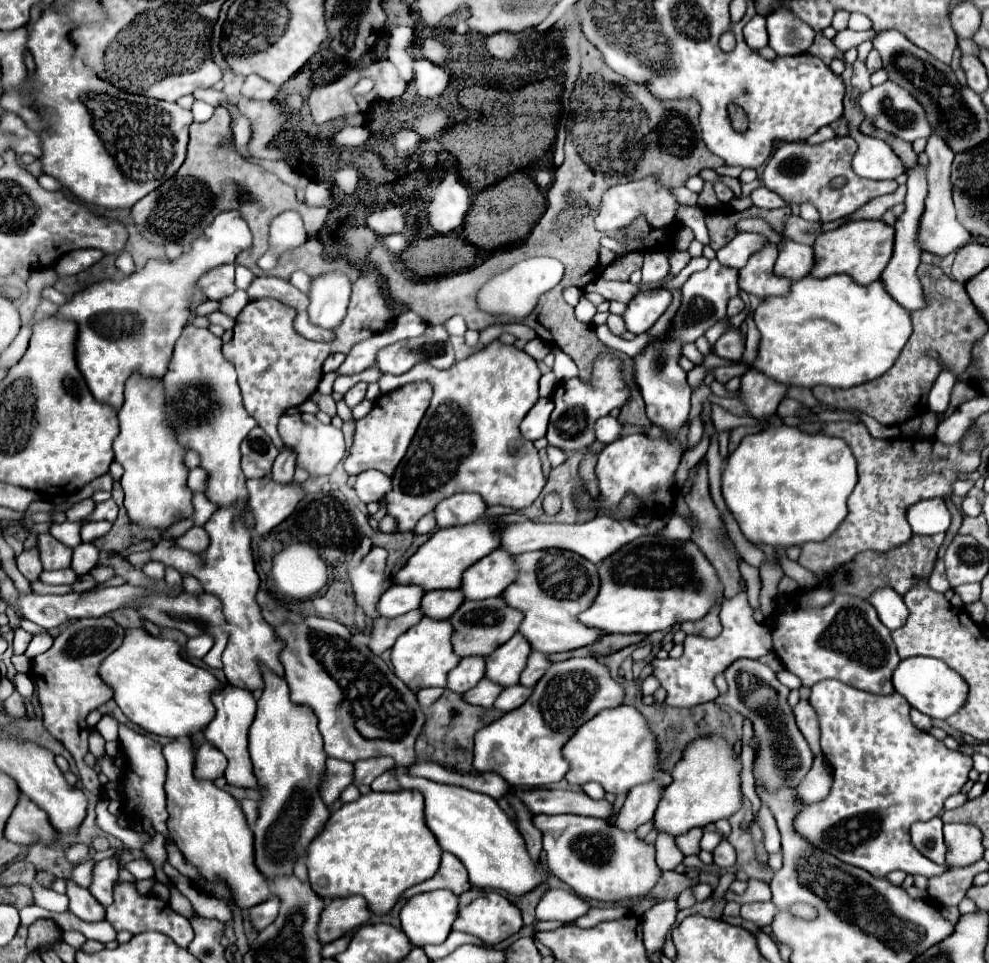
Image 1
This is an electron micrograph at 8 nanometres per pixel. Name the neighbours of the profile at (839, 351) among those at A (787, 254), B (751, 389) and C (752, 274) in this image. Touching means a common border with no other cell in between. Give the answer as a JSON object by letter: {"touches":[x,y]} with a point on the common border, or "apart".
{"A":{"touches":[801,278]},"B":{"touches":[771,376]},"C":{"touches":[779,295]}}

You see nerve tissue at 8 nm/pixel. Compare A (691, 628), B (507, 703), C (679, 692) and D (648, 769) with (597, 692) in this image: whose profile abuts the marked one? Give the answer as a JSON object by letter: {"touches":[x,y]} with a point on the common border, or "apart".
{"A":"apart","B":{"touches":[522,703]},"C":"apart","D":{"touches":[576,730]}}

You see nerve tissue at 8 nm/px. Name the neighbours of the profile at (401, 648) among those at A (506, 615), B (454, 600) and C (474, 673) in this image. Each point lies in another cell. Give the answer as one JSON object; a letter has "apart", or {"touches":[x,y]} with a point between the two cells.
{"A":{"touches":[451,639]},"B":{"touches":[435,618]},"C":{"touches":[450,670]}}

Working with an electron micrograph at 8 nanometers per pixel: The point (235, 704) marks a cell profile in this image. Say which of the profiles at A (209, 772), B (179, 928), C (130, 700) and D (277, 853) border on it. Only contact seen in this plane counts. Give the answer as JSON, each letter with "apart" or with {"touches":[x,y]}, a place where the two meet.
{"A":{"touches":[222,754]},"B":"apart","C":{"touches":[213,705]},"D":{"touches":[248,747]}}

